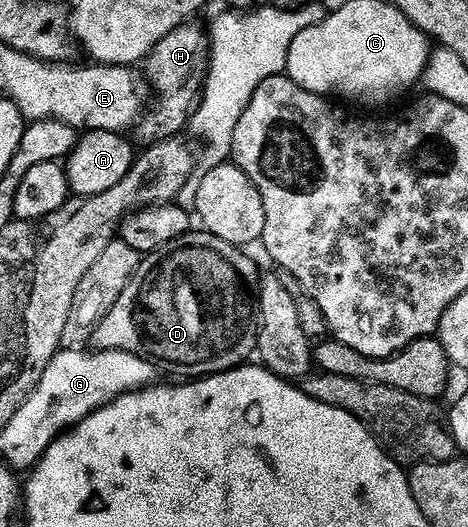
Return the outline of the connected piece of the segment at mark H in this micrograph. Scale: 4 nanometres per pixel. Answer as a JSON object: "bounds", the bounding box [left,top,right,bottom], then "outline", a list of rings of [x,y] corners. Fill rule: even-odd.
{"bounds":[134,21,209,145],"outline":[[[187,21],[172,29],[171,33],[166,33],[142,61],[143,76],[148,83],[156,85],[160,103],[153,111],[143,112],[135,124],[134,133],[137,133],[141,144],[149,145],[173,138],[189,120],[209,63],[209,34],[203,26],[201,28],[194,22]]]}

